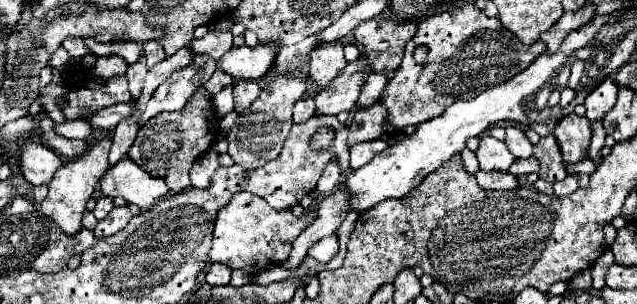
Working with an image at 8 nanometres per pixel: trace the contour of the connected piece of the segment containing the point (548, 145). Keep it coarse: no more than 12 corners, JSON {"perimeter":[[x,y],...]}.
{"perimeter":[[554,135],[536,143],[540,179],[556,183],[566,177]]}

